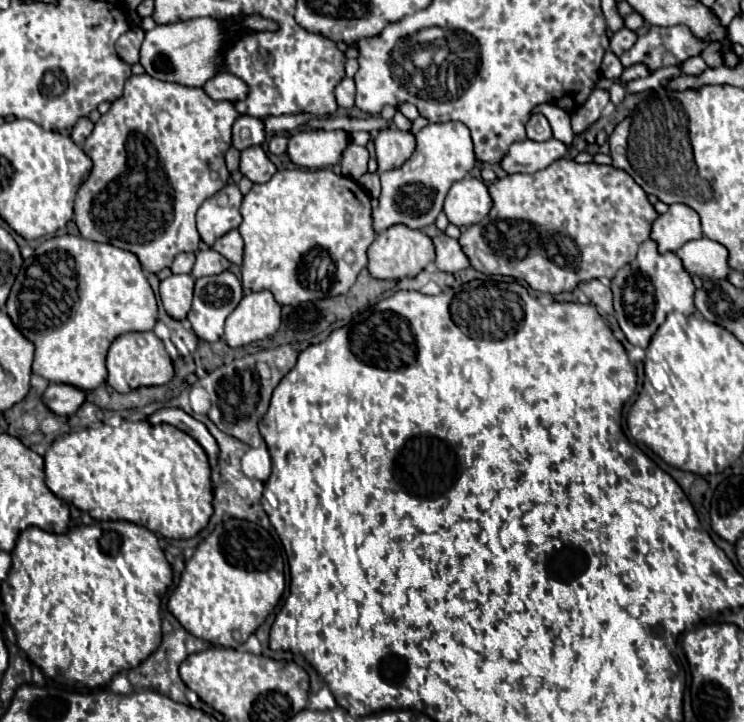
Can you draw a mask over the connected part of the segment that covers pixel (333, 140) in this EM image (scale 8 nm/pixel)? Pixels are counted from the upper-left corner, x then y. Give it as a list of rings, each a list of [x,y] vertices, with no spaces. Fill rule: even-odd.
[[[305,130],[289,138],[287,154],[293,164],[303,168],[329,168],[339,162],[349,144],[349,134],[343,130]]]

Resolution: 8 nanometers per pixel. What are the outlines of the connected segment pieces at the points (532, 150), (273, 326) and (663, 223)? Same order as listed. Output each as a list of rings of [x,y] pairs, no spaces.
[[[555,138],[547,142],[533,142],[533,140],[523,140],[515,142],[509,148],[509,154],[503,158],[501,168],[507,174],[515,172],[537,172],[553,164],[555,160],[563,158],[567,154],[567,146]]]
[[[249,292],[225,320],[223,340],[231,348],[247,346],[277,332],[281,306],[271,292]]]
[[[671,204],[669,210],[657,216],[651,226],[651,240],[657,244],[659,254],[675,252],[687,240],[695,240],[701,236],[703,232],[699,228],[699,216],[685,204]]]

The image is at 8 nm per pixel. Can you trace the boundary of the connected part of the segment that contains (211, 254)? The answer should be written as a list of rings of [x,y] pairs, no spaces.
[[[203,250],[203,252],[197,252],[197,260],[195,260],[195,266],[193,266],[193,276],[195,278],[201,278],[201,276],[213,276],[213,274],[219,274],[223,270],[229,268],[229,262],[215,250]]]

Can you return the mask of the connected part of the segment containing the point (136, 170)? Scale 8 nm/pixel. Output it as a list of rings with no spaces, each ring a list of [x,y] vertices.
[[[149,74],[131,76],[127,80],[127,84],[125,84],[123,96],[119,100],[115,100],[111,104],[109,112],[103,114],[95,122],[95,128],[93,128],[91,136],[83,144],[83,152],[93,160],[93,170],[91,170],[91,176],[87,178],[87,182],[79,188],[77,198],[75,198],[75,224],[77,224],[79,232],[81,232],[81,236],[87,238],[87,240],[107,242],[107,244],[113,244],[113,246],[117,246],[121,250],[133,252],[139,258],[141,266],[147,268],[153,274],[157,274],[163,268],[169,268],[177,254],[181,254],[181,252],[197,252],[201,238],[199,238],[199,232],[195,228],[195,212],[203,204],[203,200],[215,196],[229,180],[229,172],[225,168],[225,152],[231,146],[231,126],[237,120],[237,116],[239,116],[239,112],[235,112],[231,102],[211,100],[201,88],[191,88],[191,86],[183,86],[183,84],[175,84],[175,82],[155,80]]]

